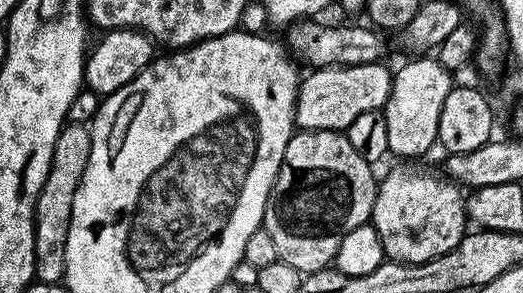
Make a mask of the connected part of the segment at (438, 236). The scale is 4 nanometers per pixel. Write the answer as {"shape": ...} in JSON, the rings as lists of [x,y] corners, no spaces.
{"shape":[[[400,164],[397,170],[381,177],[376,187],[370,224],[382,240],[385,255],[393,262],[434,260],[434,256],[450,252],[466,233],[466,198],[461,187],[439,173],[427,174],[412,166]]]}

